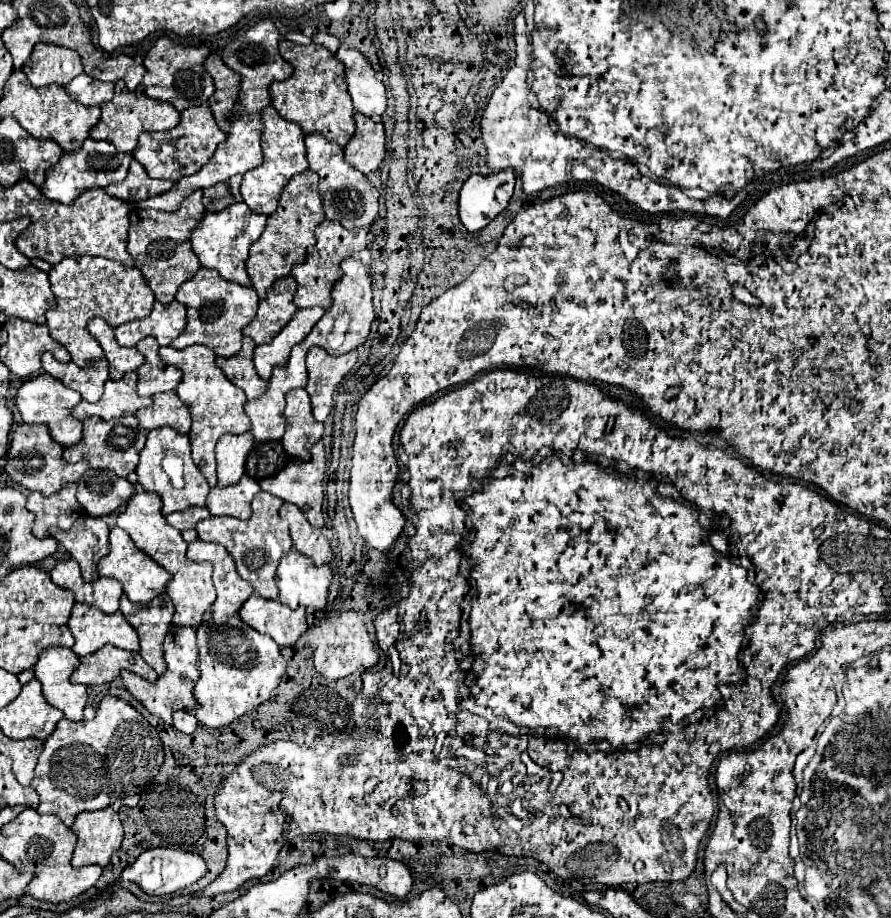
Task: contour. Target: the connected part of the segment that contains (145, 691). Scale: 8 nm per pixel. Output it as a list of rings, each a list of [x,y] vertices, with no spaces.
[[[170,626],[168,636],[166,636],[166,662],[168,662],[168,670],[166,674],[162,674],[156,682],[148,682],[132,672],[122,672],[122,682],[126,686],[126,690],[138,700],[142,702],[150,714],[162,718],[166,724],[172,724],[172,712],[174,710],[184,710],[184,708],[194,708],[196,700],[192,696],[194,684],[200,678],[200,670],[198,670],[198,646],[196,646],[196,630],[190,628],[176,628]]]

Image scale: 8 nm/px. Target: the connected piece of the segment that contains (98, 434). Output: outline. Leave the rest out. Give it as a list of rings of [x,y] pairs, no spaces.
[[[120,416],[114,420],[102,420],[102,418],[88,418],[84,420],[84,438],[70,448],[64,448],[64,460],[66,462],[78,462],[88,460],[92,468],[100,470],[112,470],[120,476],[128,476],[136,470],[138,464],[138,452],[142,450],[146,442],[146,430],[138,426],[136,416]]]

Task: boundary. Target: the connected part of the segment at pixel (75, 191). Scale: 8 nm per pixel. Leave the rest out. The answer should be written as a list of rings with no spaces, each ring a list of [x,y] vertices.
[[[92,138],[84,140],[84,146],[74,152],[64,152],[60,162],[46,172],[46,182],[62,182],[62,204],[74,202],[82,190],[88,188],[106,188],[110,184],[122,182],[128,174],[132,162],[132,154],[118,152],[110,142],[96,142]]]

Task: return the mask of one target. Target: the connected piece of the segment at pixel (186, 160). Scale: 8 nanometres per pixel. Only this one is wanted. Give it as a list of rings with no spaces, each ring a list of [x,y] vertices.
[[[194,106],[182,112],[182,120],[176,128],[168,132],[148,132],[138,140],[134,158],[146,168],[150,178],[178,182],[184,176],[196,174],[214,154],[220,142],[226,140],[226,134],[218,128],[212,110],[208,106]]]

